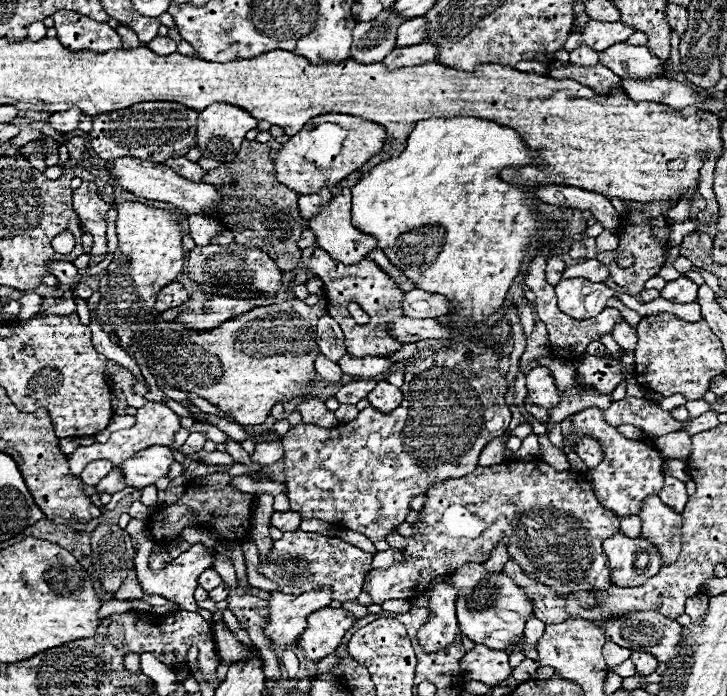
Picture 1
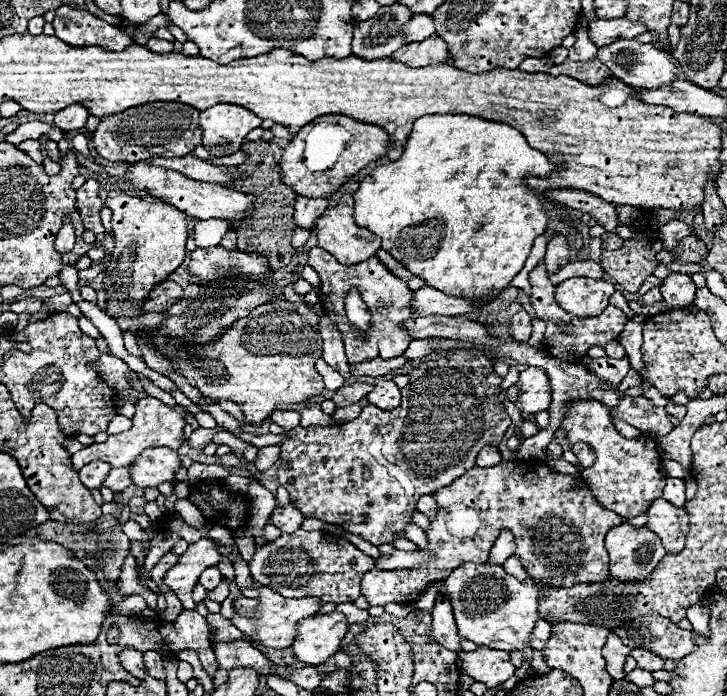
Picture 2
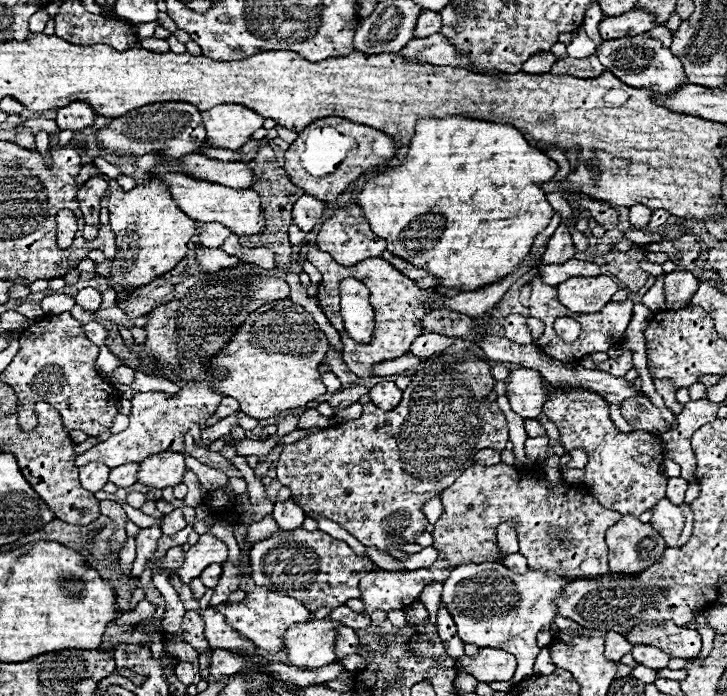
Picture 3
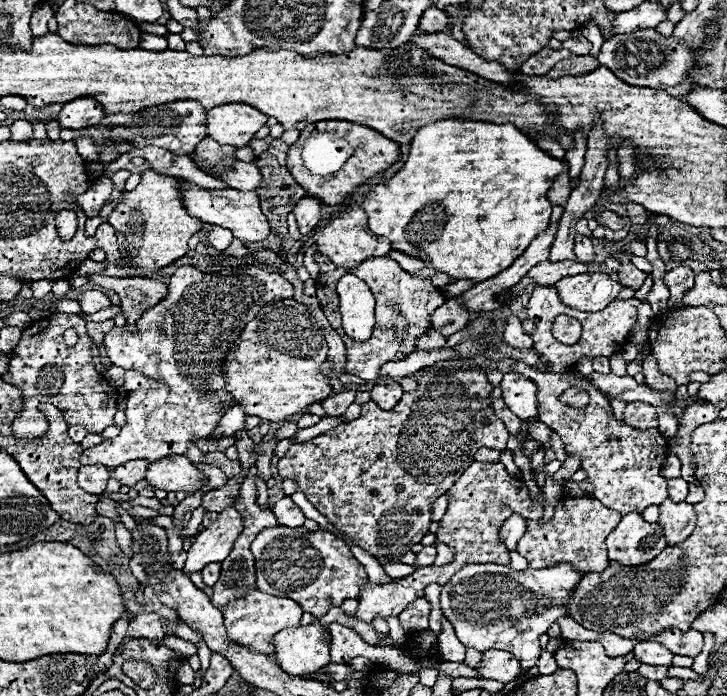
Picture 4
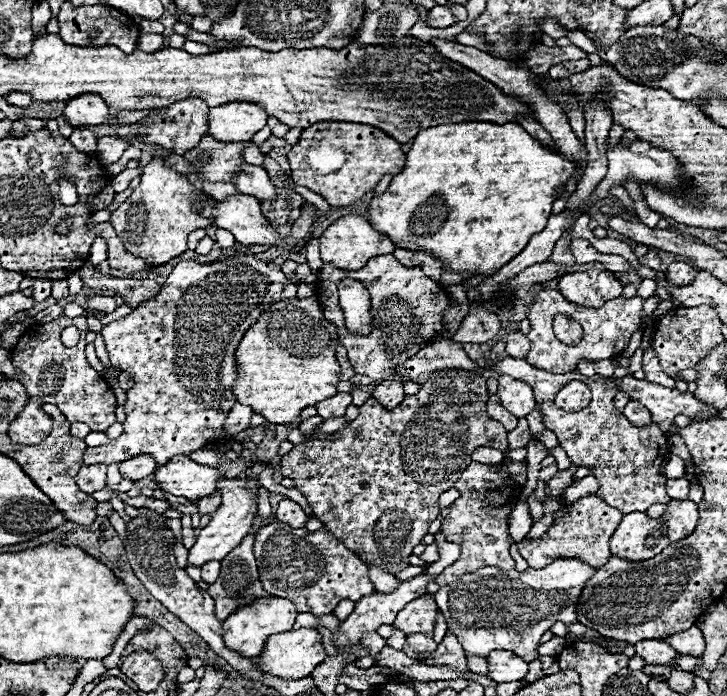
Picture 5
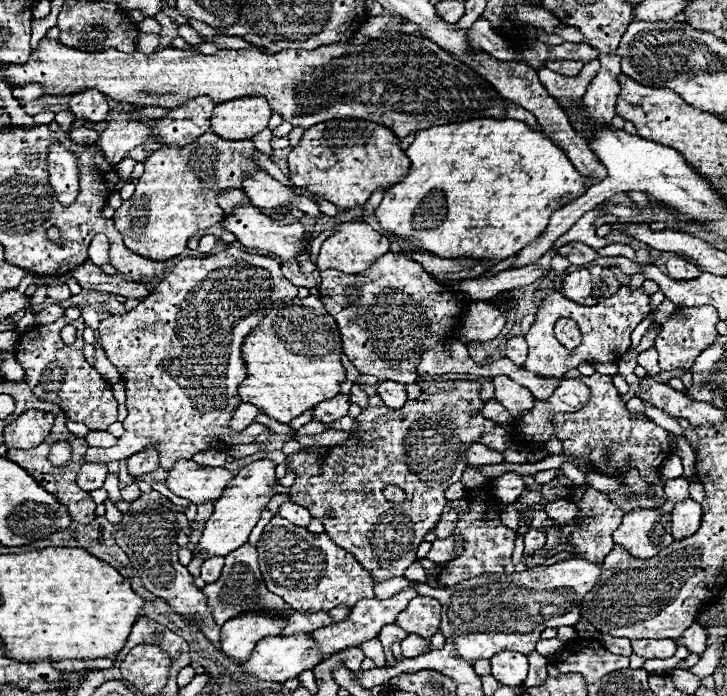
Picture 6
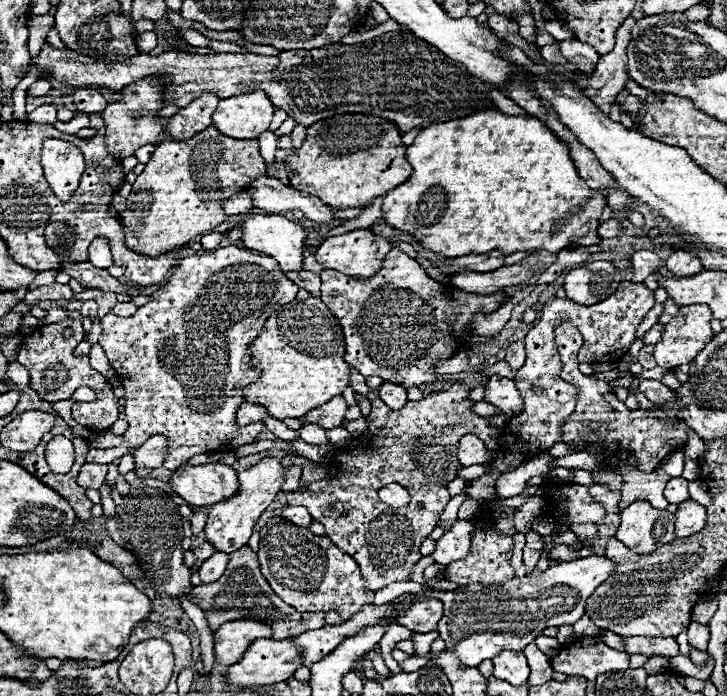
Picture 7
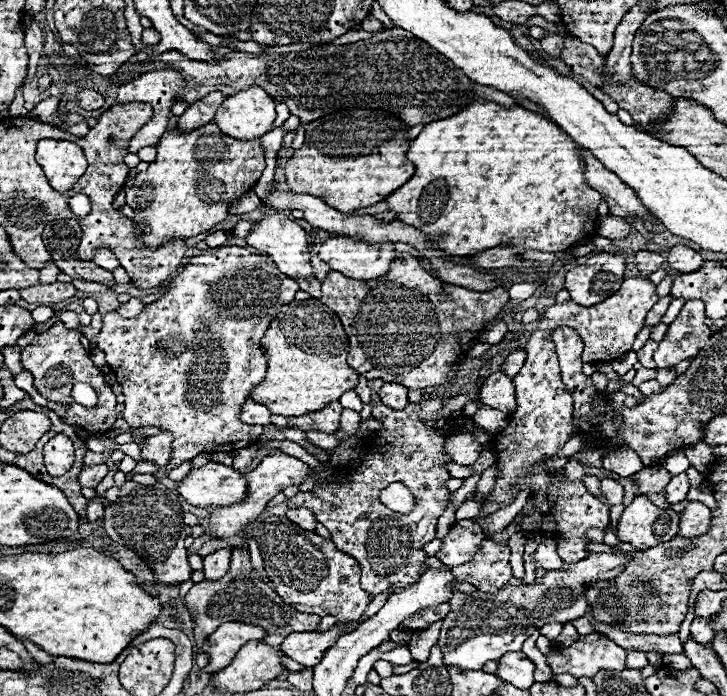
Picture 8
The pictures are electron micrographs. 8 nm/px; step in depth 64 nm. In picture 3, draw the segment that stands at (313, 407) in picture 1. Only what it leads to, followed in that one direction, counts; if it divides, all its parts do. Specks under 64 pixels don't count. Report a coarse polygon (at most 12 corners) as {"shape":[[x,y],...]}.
{"shape":[[306,410],[298,418],[302,430],[328,426],[330,420],[316,410]]}

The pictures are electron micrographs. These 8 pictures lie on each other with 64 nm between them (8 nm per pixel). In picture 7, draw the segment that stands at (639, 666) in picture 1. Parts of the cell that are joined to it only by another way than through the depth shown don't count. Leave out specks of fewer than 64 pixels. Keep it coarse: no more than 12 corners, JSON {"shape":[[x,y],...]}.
{"shape":[[624,636],[628,654],[676,656],[676,638]]}

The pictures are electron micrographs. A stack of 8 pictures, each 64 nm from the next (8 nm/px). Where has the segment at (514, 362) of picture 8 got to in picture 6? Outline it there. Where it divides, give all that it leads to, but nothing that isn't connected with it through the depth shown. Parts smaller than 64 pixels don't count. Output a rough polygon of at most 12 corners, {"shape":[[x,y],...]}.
{"shape":[[512,338],[506,346],[506,358],[524,366],[528,346],[524,338]]}

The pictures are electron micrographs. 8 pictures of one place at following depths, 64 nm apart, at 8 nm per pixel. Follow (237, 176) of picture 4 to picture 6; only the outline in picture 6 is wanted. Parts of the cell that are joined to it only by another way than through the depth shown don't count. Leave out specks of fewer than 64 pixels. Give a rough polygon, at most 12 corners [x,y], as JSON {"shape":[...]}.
{"shape":[[256,170],[242,190],[256,208],[300,208],[324,216],[314,200]]}

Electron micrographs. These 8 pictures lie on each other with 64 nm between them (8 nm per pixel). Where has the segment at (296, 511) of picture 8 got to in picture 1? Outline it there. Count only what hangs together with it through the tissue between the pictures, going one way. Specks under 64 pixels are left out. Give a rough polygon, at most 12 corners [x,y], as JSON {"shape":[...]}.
{"shape":[[294,510],[274,512],[272,526],[282,532],[298,530],[302,518]]}

